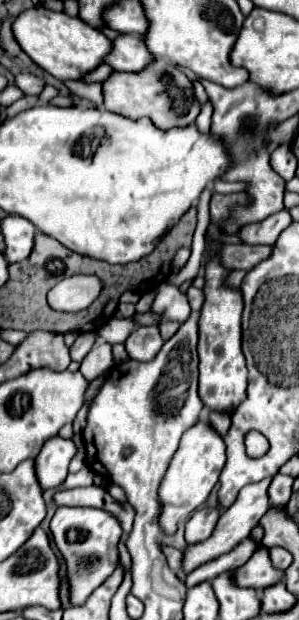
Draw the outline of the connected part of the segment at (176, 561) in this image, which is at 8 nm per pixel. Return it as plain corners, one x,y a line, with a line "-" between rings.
164,546
164,554
166,554
166,560
168,560
170,568
180,576
182,582
186,582
186,572
184,572
184,568
182,568
182,552
176,550
176,548
170,548
170,546
166,548
166,546

